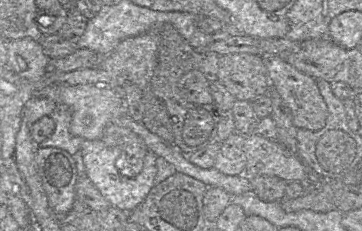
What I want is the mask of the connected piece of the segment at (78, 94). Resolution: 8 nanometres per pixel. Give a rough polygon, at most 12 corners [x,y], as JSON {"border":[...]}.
{"border":[[49,86],[33,98],[69,107],[71,133],[126,153],[135,177],[150,151],[116,119],[124,100],[108,86]]}

